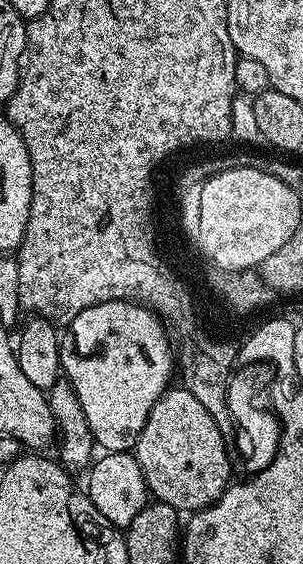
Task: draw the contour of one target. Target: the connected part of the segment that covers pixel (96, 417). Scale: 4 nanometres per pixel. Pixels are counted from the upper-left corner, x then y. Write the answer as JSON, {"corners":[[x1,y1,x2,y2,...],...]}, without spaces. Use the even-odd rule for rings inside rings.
{"corners":[[104,302,83,308,83,312,68,323,67,330,69,338,61,338,61,369,63,377,75,388,79,404,83,404,94,443,105,452,132,451,151,408,155,408,162,394,170,389,169,377,175,374,175,346,166,323,140,302]]}

